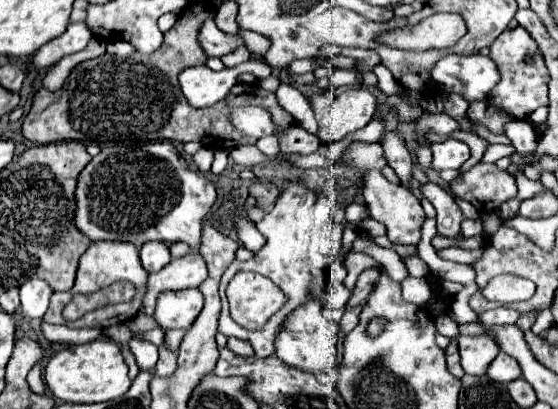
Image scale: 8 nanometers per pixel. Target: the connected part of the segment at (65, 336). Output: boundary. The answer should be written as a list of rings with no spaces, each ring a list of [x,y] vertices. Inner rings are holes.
[[[42,322],[42,332],[46,340],[60,342],[60,344],[80,344],[102,336],[100,330],[72,330],[66,326],[46,326],[44,322]]]

